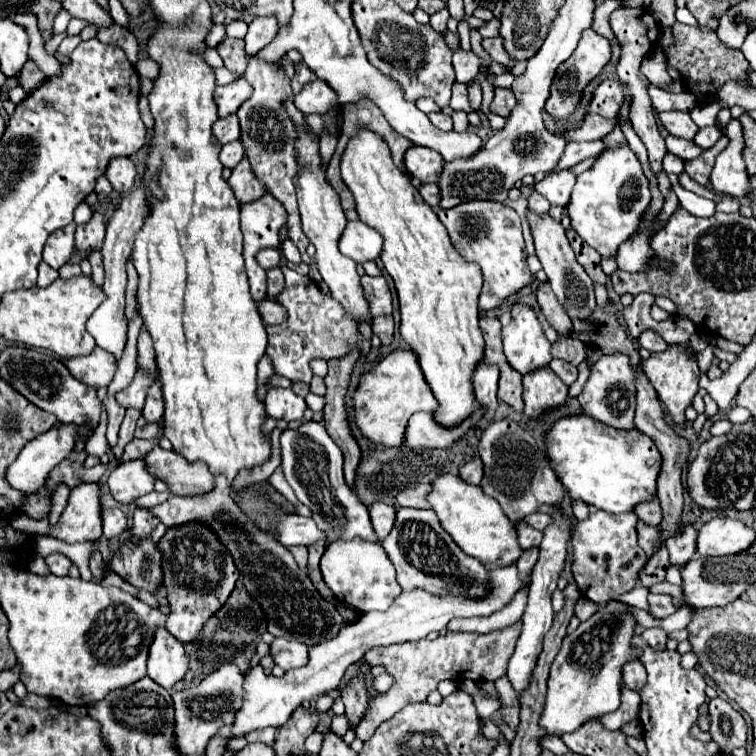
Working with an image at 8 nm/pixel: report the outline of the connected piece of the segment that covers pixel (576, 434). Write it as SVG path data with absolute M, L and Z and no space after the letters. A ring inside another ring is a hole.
M583 414L569 416L555 422L555 426L549 430L547 450L549 450L551 466L557 478L563 482L563 486L569 490L571 498L579 498L585 504L591 504L611 514L635 510L637 504L655 498L657 476L661 472L661 454L655 448L653 440L639 430L615 430L593 420L591 416L583 416Z

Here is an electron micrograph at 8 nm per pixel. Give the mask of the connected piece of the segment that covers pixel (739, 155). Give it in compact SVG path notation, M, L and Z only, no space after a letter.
M731 120L727 130L729 146L717 156L713 172L711 172L711 190L719 194L729 194L729 196L743 196L747 192L749 180L747 180L747 170L745 170L745 160L743 160L743 132L739 120Z

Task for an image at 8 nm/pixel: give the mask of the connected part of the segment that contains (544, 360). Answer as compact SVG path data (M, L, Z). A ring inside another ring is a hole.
M515 304L511 308L511 322L503 328L503 344L507 362L519 372L529 374L537 368L545 368L551 362L549 340L537 320L537 314L529 306Z

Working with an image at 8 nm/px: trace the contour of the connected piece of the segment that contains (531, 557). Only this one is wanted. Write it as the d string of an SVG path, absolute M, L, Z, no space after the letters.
M529 548L529 550L523 552L521 558L517 560L517 570L521 572L521 576L525 576L525 584L523 584L523 586L529 586L531 570L533 570L537 558L539 558L539 548Z

